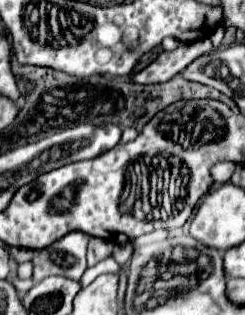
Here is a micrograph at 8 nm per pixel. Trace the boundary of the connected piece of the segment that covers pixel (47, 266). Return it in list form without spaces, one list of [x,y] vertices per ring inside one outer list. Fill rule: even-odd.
[[[72,231],[50,247],[34,251],[34,281],[42,281],[50,275],[62,275],[78,281],[86,271],[88,239],[90,237],[82,231]]]

